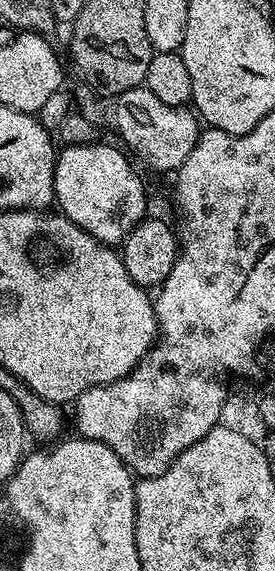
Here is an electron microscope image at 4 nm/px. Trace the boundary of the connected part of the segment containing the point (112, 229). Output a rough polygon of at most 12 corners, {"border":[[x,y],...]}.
{"border":[[122,148],[55,158],[63,216],[115,247],[148,212]]}

